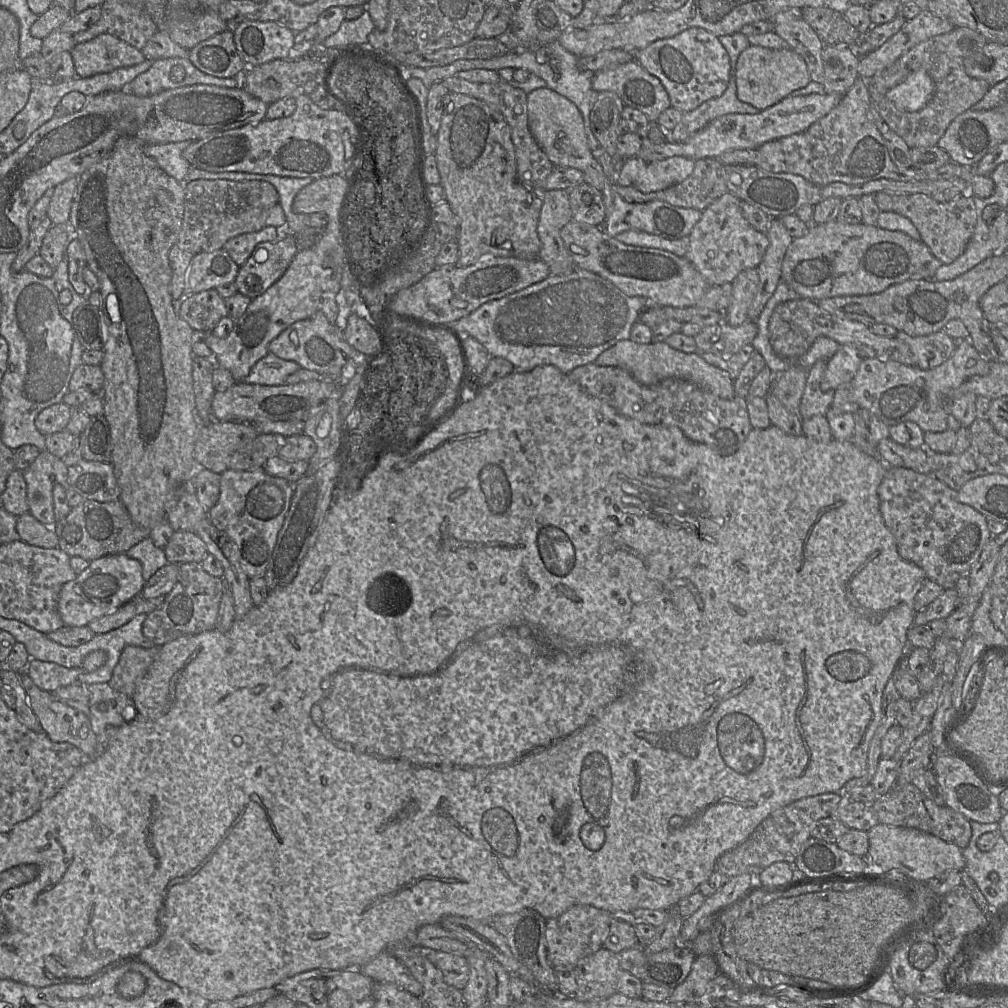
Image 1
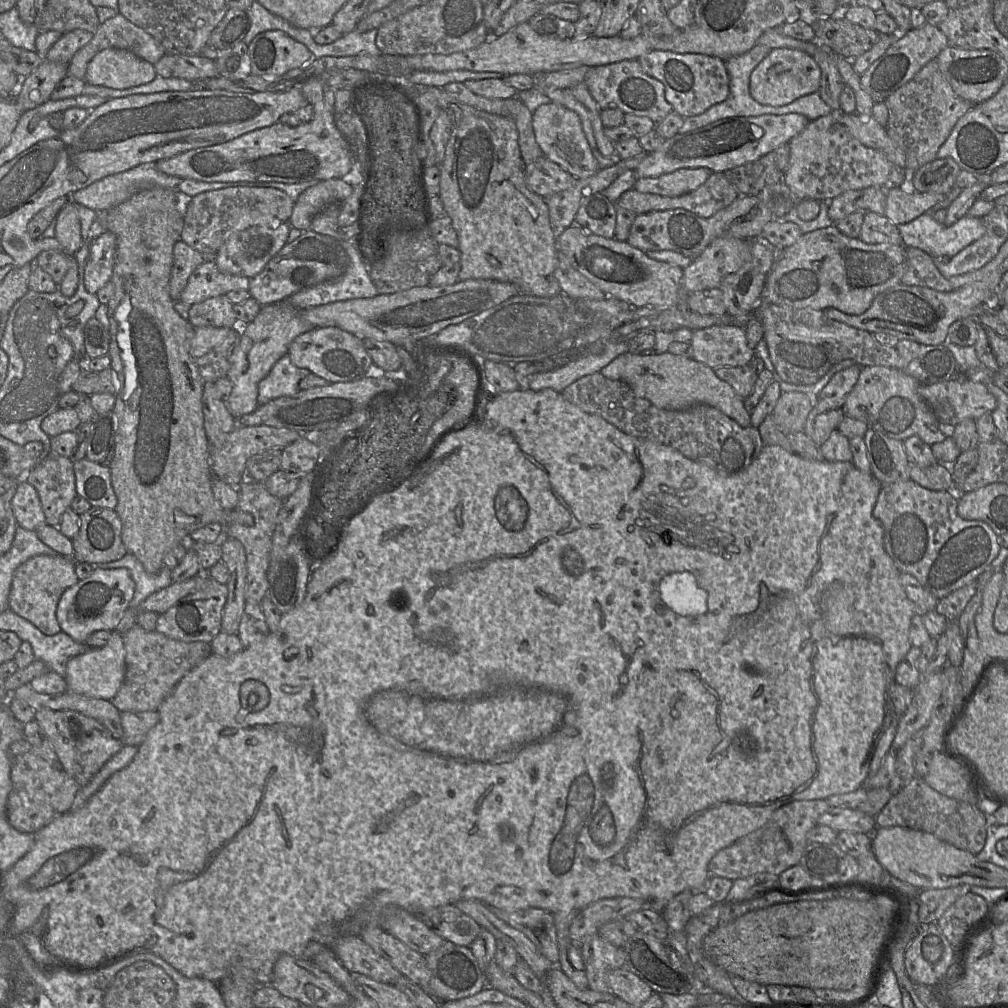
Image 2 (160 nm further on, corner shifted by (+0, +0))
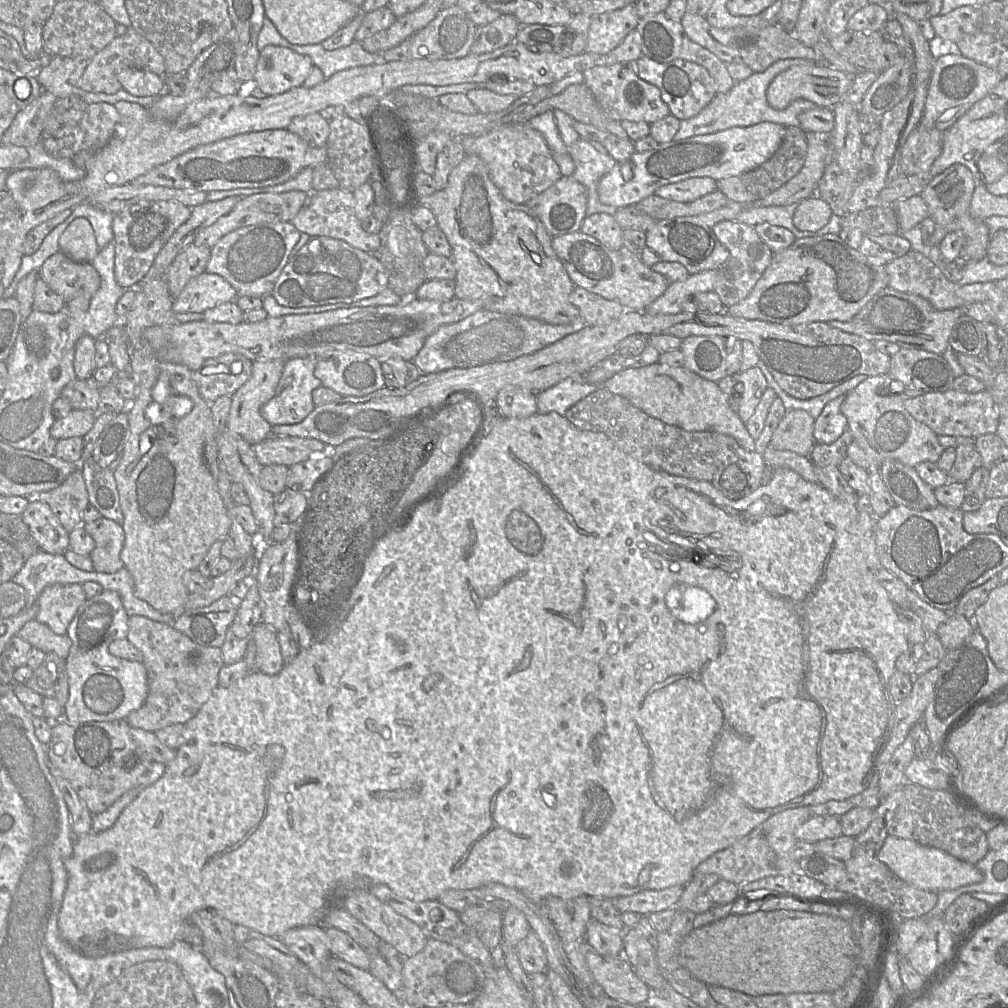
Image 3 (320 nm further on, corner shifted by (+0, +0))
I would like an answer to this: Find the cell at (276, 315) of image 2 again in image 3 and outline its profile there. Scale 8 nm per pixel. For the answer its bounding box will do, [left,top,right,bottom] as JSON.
[227,359,285,446]

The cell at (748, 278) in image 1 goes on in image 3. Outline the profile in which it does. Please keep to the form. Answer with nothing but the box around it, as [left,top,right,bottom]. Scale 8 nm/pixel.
[713,221,774,308]

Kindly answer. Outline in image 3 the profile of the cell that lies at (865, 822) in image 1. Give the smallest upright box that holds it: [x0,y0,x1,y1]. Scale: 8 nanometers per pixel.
[794,815,842,843]

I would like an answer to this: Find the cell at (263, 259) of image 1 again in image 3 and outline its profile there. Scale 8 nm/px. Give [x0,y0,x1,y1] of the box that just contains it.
[271,236,388,308]

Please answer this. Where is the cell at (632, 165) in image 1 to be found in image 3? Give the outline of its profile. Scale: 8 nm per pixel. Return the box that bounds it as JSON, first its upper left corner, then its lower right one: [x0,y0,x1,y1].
[655,177,717,202]

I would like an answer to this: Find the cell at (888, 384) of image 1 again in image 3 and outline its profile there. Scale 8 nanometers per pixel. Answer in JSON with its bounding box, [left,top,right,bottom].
[840,375,944,468]

